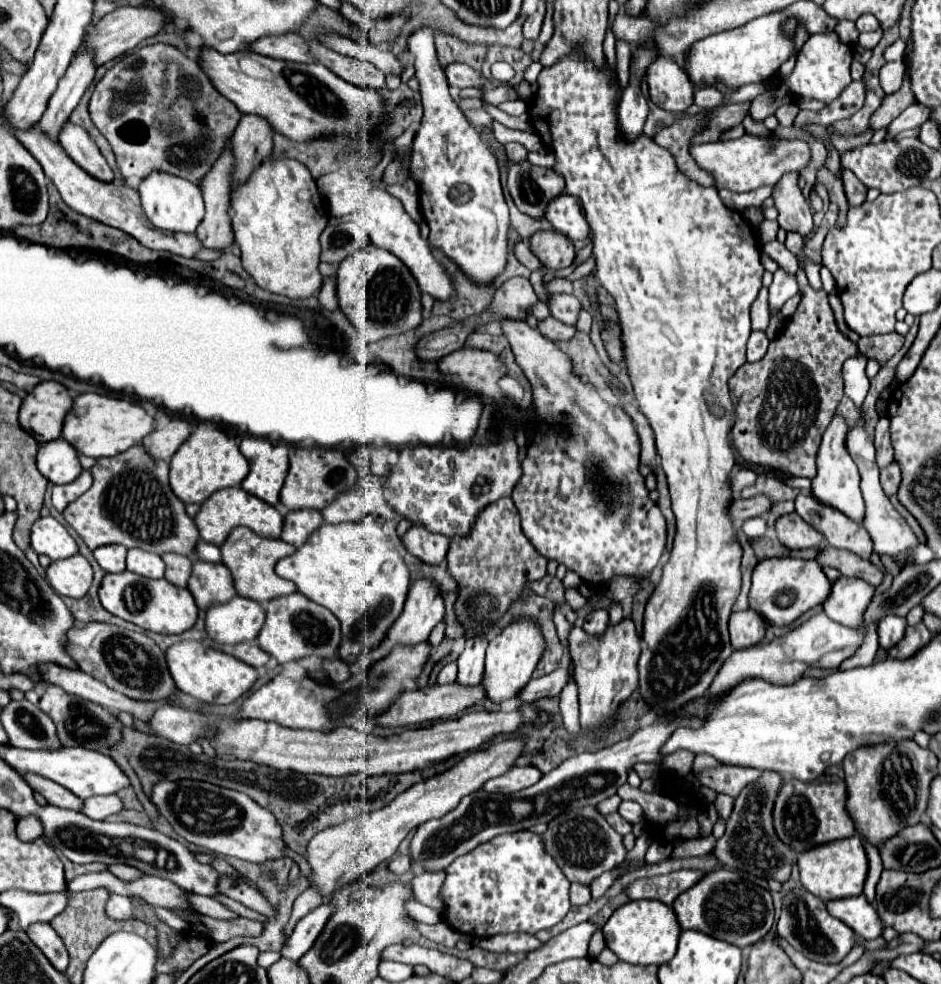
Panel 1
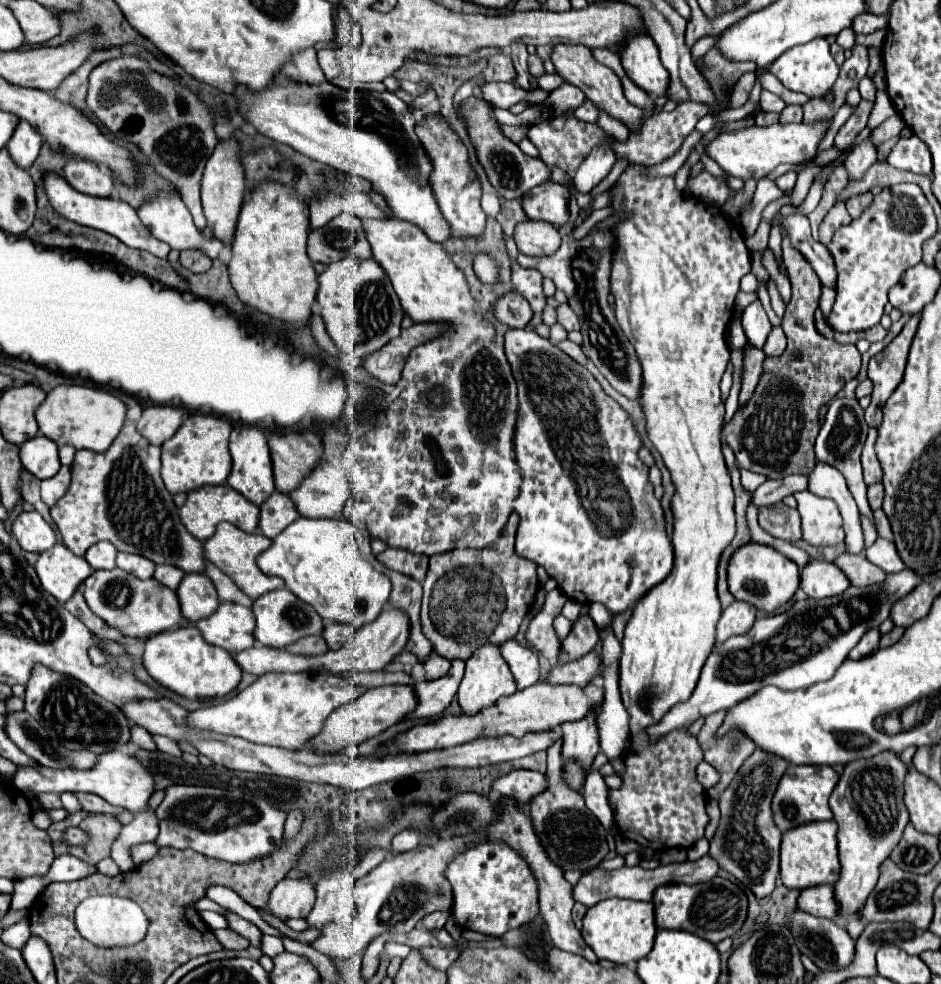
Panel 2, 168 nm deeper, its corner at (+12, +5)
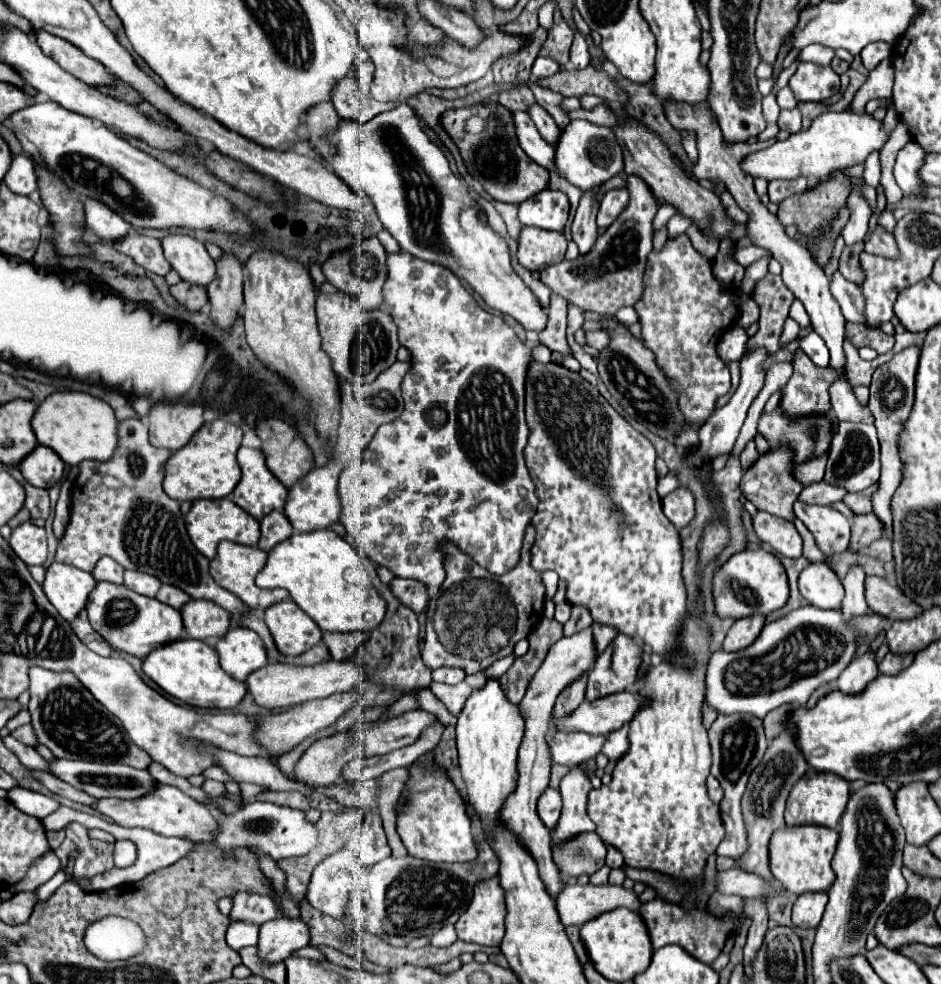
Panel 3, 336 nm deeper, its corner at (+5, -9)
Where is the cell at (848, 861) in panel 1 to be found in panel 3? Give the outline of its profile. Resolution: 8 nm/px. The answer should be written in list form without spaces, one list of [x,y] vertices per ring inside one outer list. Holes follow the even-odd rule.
[[[794,826],[782,828],[772,836],[770,842],[770,870],[782,888],[794,896],[806,892],[826,892],[836,880],[836,872],[830,862],[836,850],[838,832],[824,826]]]

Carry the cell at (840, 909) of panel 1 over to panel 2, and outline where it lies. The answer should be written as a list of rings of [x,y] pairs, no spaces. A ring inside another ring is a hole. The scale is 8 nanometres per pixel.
[[[819,884],[813,888],[805,888],[799,892],[797,898],[799,910],[811,914],[811,916],[821,916],[821,918],[831,918],[837,920],[837,906],[833,906],[833,886],[829,884]]]

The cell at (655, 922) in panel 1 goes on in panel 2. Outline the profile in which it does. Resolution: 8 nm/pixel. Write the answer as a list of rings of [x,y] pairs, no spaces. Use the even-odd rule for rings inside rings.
[[[609,898],[605,902],[597,902],[587,910],[581,934],[587,946],[601,960],[611,960],[615,964],[625,964],[625,966],[633,964],[641,960],[641,956],[647,956],[653,948],[653,940],[657,934],[657,928],[653,924],[653,904],[623,900],[623,898]]]

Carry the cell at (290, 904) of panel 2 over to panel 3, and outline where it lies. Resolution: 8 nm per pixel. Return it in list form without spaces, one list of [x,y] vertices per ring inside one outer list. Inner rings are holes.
[[[280,916],[260,926],[258,954],[268,962],[282,962],[290,952],[310,944],[310,928],[302,918]]]

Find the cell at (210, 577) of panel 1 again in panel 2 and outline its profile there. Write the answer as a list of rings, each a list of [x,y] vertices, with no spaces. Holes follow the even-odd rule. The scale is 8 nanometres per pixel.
[[[185,574],[177,588],[181,616],[191,624],[213,614],[219,608],[219,596],[213,582],[205,574]]]

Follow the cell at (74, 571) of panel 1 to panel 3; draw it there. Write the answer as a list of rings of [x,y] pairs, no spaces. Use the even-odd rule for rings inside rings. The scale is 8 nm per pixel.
[[[52,562],[46,568],[46,580],[42,584],[48,600],[68,622],[72,622],[86,606],[88,594],[94,590],[94,586],[96,580],[90,572],[82,572],[60,562]]]

